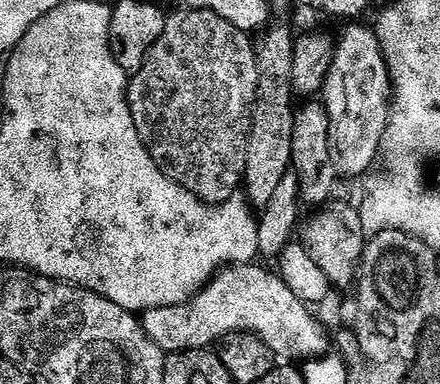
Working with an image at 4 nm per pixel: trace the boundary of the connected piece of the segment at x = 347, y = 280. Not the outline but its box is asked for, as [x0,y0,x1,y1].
[303,199,367,290]

